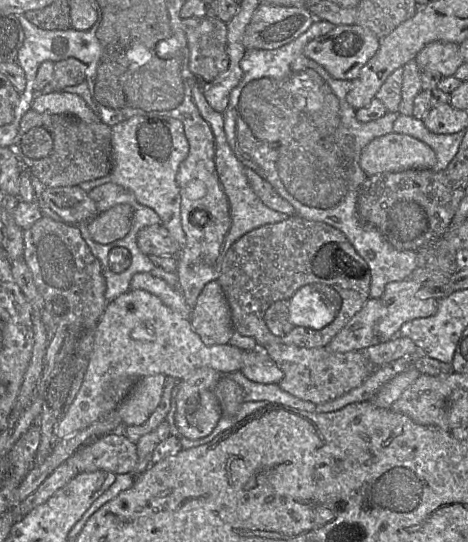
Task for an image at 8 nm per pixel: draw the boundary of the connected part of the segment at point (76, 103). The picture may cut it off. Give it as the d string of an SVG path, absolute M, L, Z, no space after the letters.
M54 91L35 98L31 109L39 113L70 114L87 123L100 122L96 114L77 94Z

